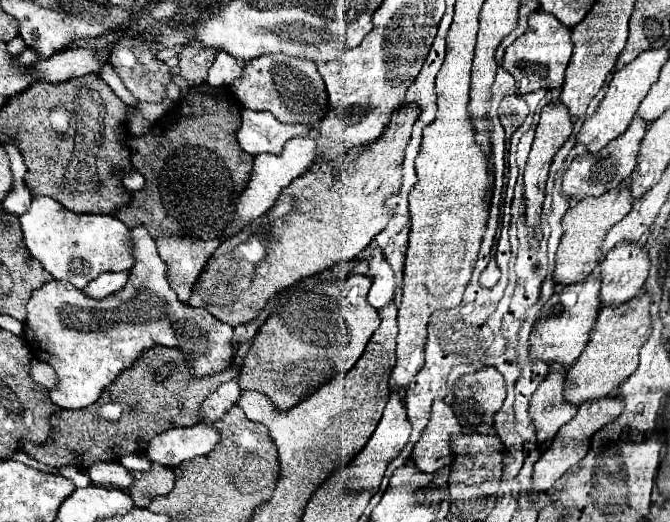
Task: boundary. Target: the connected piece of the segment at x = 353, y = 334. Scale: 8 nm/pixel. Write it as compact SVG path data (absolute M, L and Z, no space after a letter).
M349 275L345 281L321 281L293 285L277 293L273 299L273 311L257 331L249 353L243 359L239 371L239 387L263 393L279 413L293 409L299 401L313 395L317 387L325 385L333 377L349 371L361 357L367 341L379 325L379 315L375 307L369 307L367 291L371 289L371 279L367 275Z

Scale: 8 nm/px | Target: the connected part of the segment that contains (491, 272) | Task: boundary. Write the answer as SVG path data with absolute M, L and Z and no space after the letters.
M491 259L489 261L489 265L485 267L485 271L481 273L481 279L479 279L479 283L481 283L481 287L493 287L497 281L499 281L499 277L501 277L501 273L499 273L499 269L497 269L497 263L495 263L495 259Z

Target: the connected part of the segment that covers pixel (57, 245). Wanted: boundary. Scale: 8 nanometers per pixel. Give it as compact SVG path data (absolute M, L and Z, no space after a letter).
M33 197L27 213L19 217L29 253L53 275L83 289L107 271L129 271L135 263L129 249L129 229L113 215L79 215L49 197Z

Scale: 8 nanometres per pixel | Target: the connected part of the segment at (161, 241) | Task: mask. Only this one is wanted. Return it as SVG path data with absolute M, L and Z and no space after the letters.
M161 235L155 239L157 251L167 265L167 281L177 293L181 303L187 303L191 297L191 287L199 277L203 265L209 261L213 251L219 247L219 239L193 239L193 237L175 237Z

